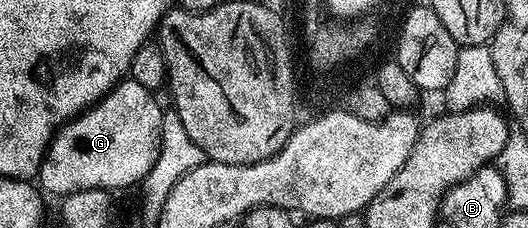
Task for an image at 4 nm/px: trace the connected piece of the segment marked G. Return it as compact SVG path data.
M124 78L86 112L66 121L43 156L38 187L48 197L62 198L90 188L114 190L142 182L153 170L153 162L157 162L161 150L165 108L155 101L155 96L152 89Z

